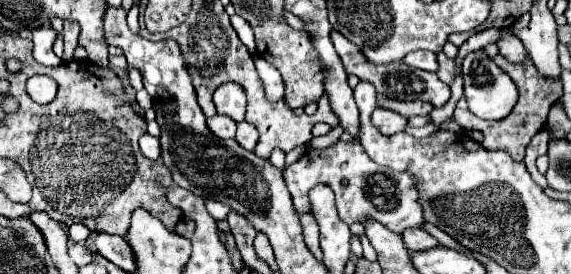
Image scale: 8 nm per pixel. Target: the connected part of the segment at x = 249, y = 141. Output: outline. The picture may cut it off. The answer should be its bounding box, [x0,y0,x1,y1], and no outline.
[235,121,259,151]

